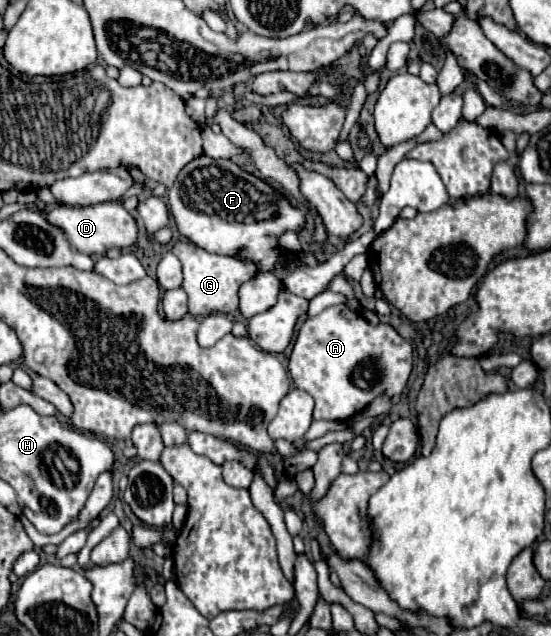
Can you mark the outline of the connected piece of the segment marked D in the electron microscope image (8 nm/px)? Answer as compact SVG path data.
M118 201L90 205L90 207L54 205L52 209L48 209L46 219L50 221L50 225L62 229L66 241L74 251L80 251L86 255L106 255L106 251L112 247L118 247L118 249L130 247L136 241L136 233L138 233L136 221Z

